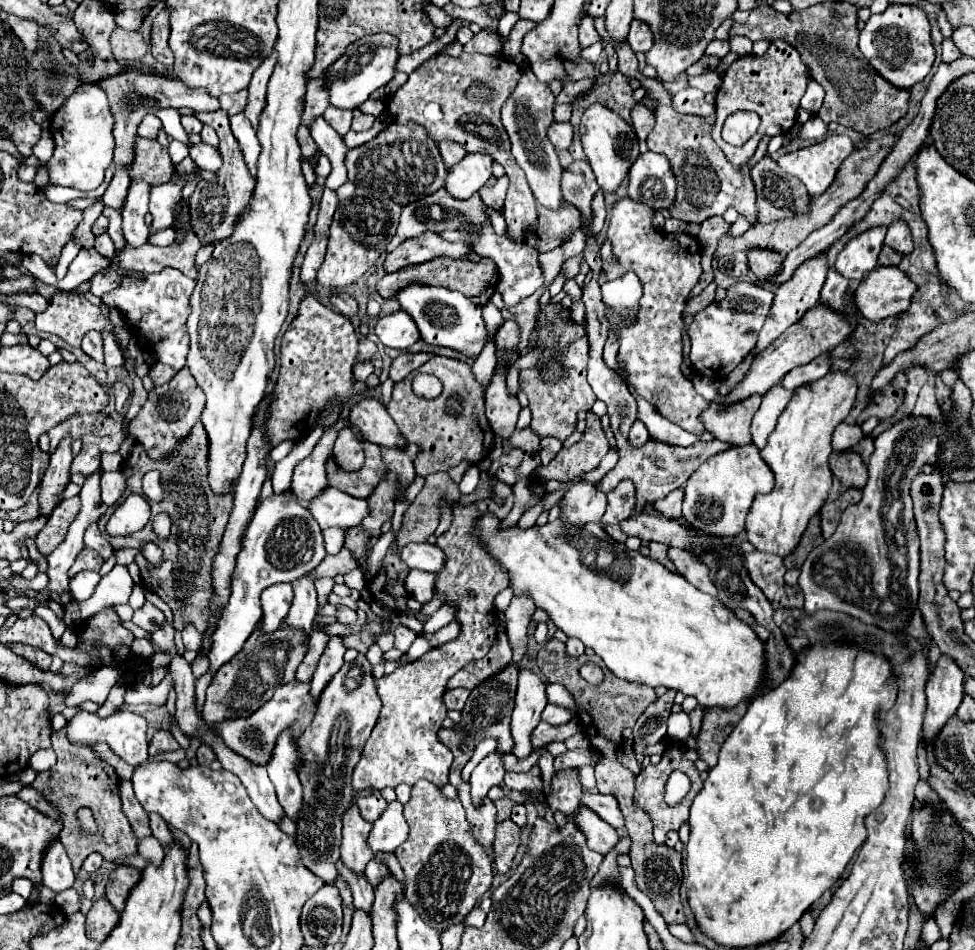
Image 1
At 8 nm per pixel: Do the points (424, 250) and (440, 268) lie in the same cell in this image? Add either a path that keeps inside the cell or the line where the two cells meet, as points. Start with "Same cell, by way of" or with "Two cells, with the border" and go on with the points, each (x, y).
Two cells, with the border (387, 274), (395, 273), (395, 271), (400, 271), (404, 268), (413, 265), (420, 265), (440, 258), (454, 260), (473, 260)

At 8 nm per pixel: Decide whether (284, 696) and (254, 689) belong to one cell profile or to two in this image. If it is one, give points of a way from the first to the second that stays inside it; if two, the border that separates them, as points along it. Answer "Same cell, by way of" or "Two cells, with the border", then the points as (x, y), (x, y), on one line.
Two cells, with the border (211, 726), (228, 720), (248, 718), (248, 716), (258, 711), (267, 701), (273, 698), (274, 690), (277, 690), (281, 685), (286, 685), (295, 680)

